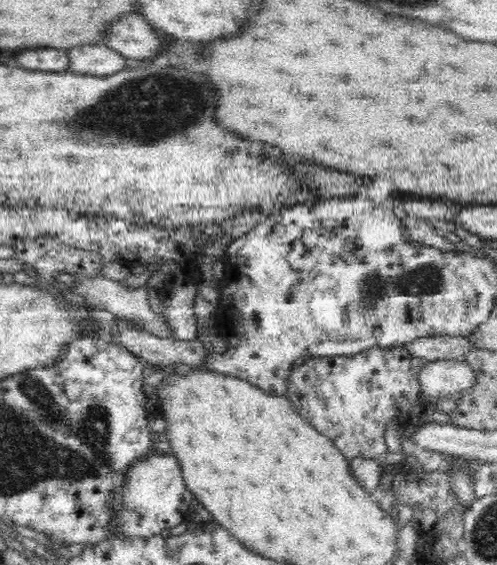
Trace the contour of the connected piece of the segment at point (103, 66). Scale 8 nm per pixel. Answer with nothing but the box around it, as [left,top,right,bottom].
[67,44,127,76]

